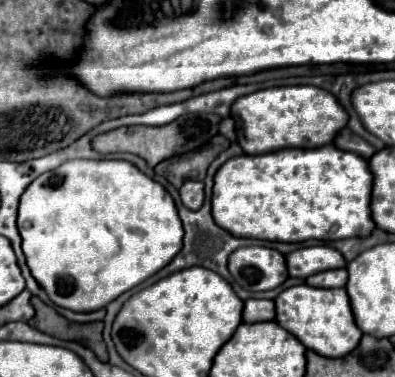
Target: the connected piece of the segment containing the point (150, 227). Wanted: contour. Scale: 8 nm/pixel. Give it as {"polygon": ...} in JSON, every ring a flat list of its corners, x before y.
{"polygon":[[72,159,66,161,64,165,60,165,58,169,46,171,40,177,36,177,30,187,24,191,24,195,20,197,20,211,18,211,18,231,22,235,22,251,26,255,26,265,32,273,32,277,38,281,38,285,48,293,50,301,58,307,64,309,72,309,72,311,96,311,106,307,110,301,114,301,116,297,120,297,122,293,130,291,132,287,140,285,142,281,146,281,148,277,152,277,156,271,160,271,162,267,166,267,182,249,182,223,178,217,178,209,174,205,174,199,170,197,170,193,156,183,154,179,150,179,148,175,144,175,136,165,132,165,130,161,122,161,122,159]]}

